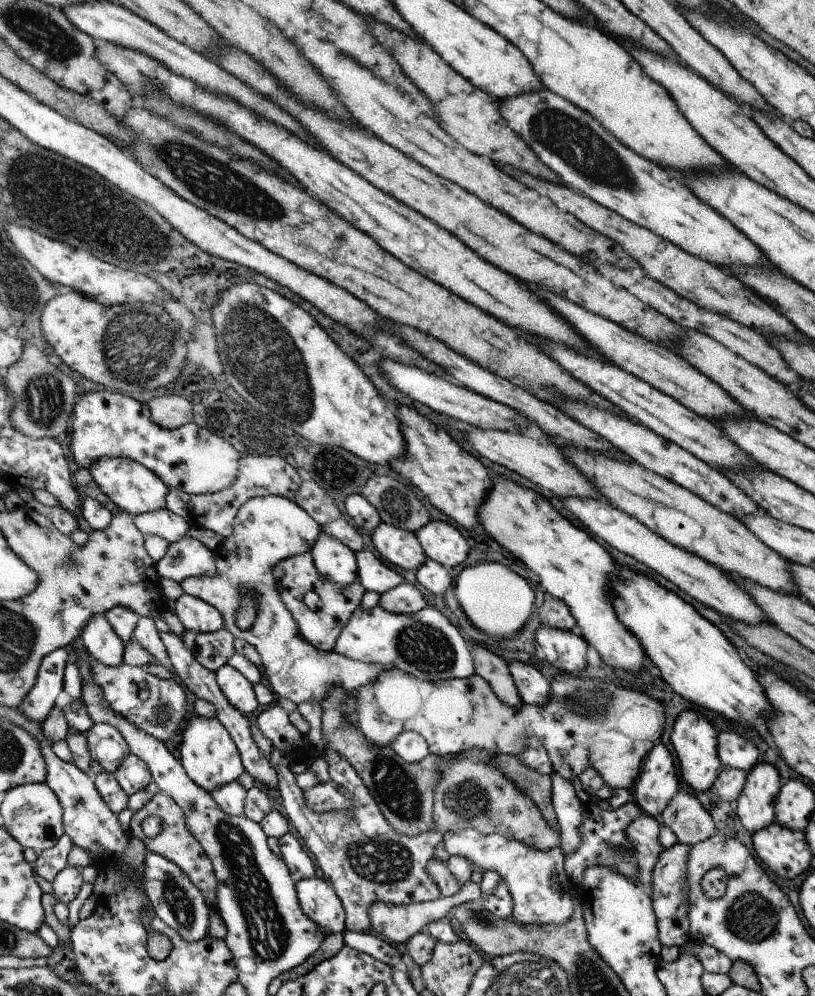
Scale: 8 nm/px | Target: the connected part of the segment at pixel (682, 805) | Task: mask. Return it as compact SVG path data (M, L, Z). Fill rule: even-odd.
M686 792L676 794L669 806L666 806L666 809L661 813L659 822L675 833L677 843L688 847L703 842L716 834L715 825L710 814L704 810L701 803L692 794L686 794Z

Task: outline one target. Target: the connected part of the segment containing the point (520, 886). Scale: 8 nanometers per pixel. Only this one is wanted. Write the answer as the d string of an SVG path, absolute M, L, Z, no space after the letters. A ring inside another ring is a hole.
M472 828L448 832L443 836L444 848L451 856L466 858L481 872L497 873L506 884L513 903L511 918L528 925L563 925L573 914L571 900L574 884L564 871L564 853L560 847L543 852L526 844L509 840L499 833L481 834Z

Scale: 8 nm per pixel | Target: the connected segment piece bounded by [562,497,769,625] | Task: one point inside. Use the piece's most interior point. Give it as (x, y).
(706, 583)

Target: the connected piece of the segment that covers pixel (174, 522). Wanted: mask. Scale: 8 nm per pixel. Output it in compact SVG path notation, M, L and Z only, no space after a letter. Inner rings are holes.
M168 508L138 515L134 522L145 537L157 535L168 543L179 542L187 536L190 525L186 518L180 517Z

